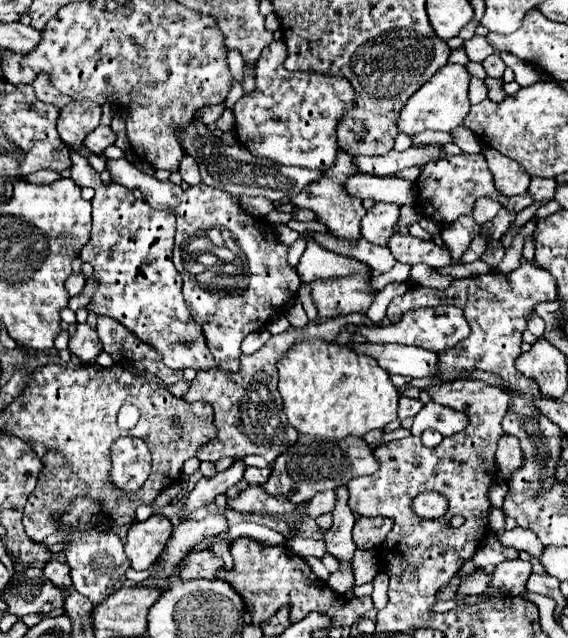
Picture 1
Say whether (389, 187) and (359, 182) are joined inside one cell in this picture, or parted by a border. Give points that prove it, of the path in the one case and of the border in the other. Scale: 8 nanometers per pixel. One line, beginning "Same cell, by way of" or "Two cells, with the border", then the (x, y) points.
Same cell, by way of (374, 184)

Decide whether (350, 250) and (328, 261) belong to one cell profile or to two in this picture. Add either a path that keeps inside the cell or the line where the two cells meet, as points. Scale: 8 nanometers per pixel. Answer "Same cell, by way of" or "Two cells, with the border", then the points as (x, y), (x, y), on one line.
Two cells, with the border (306, 238), (317, 241), (317, 244), (326, 247), (331, 252), (364, 262), (367, 266), (370, 266), (371, 272)

